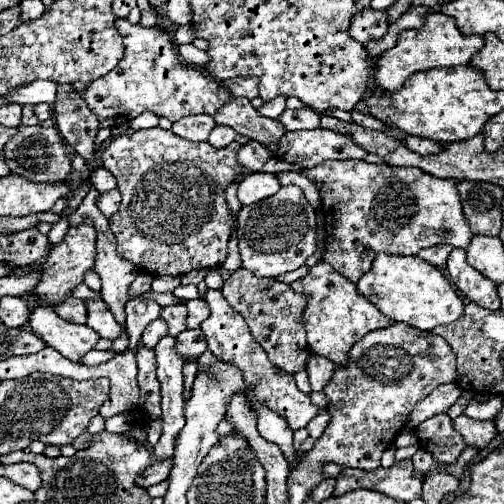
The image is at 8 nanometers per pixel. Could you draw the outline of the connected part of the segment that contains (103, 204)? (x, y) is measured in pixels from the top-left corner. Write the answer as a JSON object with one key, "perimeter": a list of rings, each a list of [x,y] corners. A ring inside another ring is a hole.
{"perimeter":[[[115,188],[115,190],[103,192],[103,194],[99,194],[99,196],[101,196],[101,198],[97,200],[97,208],[99,208],[107,218],[111,218],[111,216],[119,210],[119,202],[121,202],[119,190]]]}

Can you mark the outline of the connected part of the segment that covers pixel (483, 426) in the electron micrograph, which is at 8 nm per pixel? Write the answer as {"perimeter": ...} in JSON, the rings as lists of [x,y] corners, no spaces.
{"perimeter":[[[461,414],[453,420],[453,426],[465,438],[465,444],[475,448],[485,448],[497,436],[493,420],[473,420]]]}

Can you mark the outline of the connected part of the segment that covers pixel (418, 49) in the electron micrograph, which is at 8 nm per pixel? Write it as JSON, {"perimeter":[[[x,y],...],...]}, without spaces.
{"perimeter":[[[429,12],[425,16],[425,24],[415,30],[403,30],[397,38],[397,44],[387,50],[375,64],[373,80],[381,88],[397,90],[403,86],[403,82],[421,70],[433,70],[433,68],[455,68],[455,66],[467,66],[477,50],[483,46],[481,36],[465,36],[457,30],[455,20],[441,14],[441,12]]]}

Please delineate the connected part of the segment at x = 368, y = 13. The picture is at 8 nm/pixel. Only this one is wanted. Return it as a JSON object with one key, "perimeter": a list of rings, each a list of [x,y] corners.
{"perimeter":[[[373,8],[359,12],[357,16],[353,16],[351,36],[361,44],[365,44],[367,40],[381,38],[387,32],[387,26],[389,26],[387,18],[389,18],[387,12],[377,12]]]}

